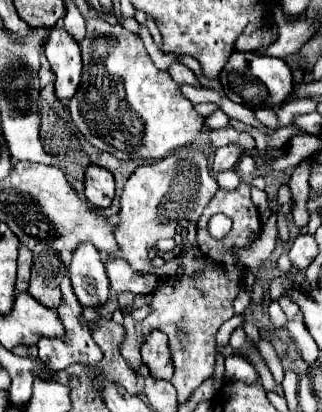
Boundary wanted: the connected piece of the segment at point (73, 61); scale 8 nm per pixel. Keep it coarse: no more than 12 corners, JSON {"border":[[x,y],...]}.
{"border":[[53,28],[45,56],[55,96],[69,102],[81,82],[79,44]]}

